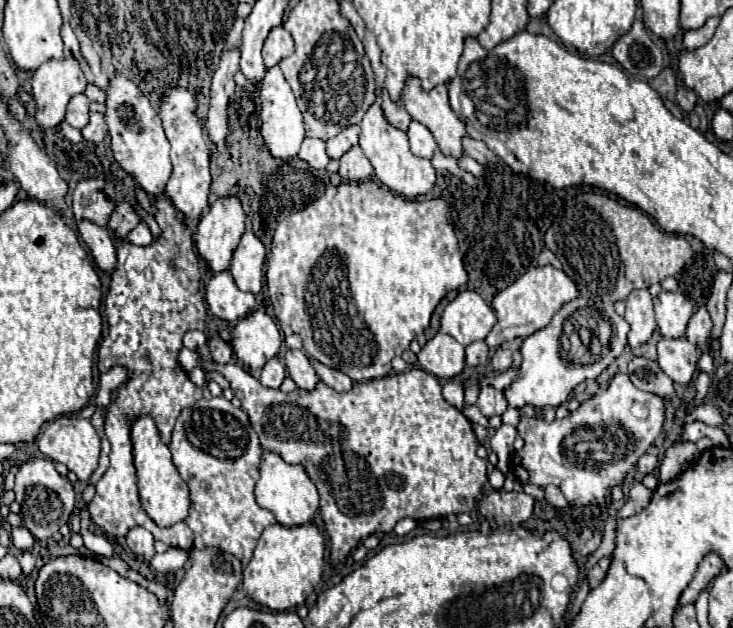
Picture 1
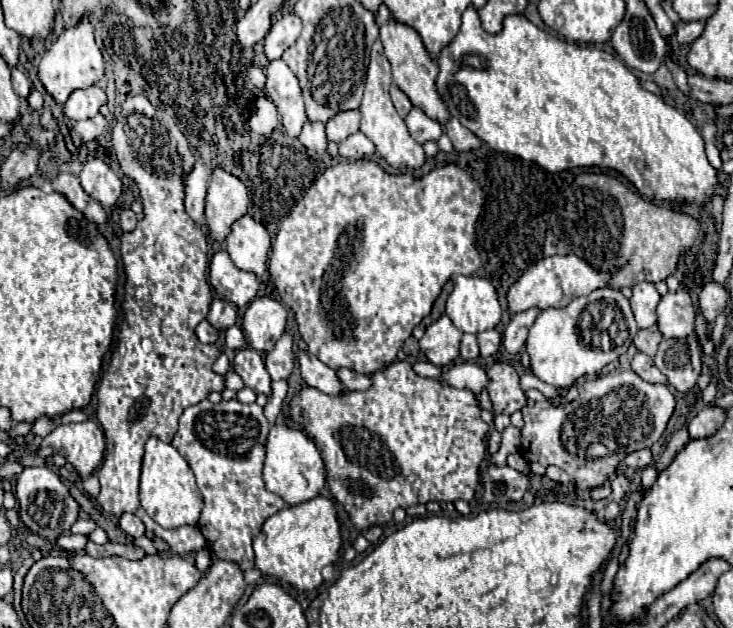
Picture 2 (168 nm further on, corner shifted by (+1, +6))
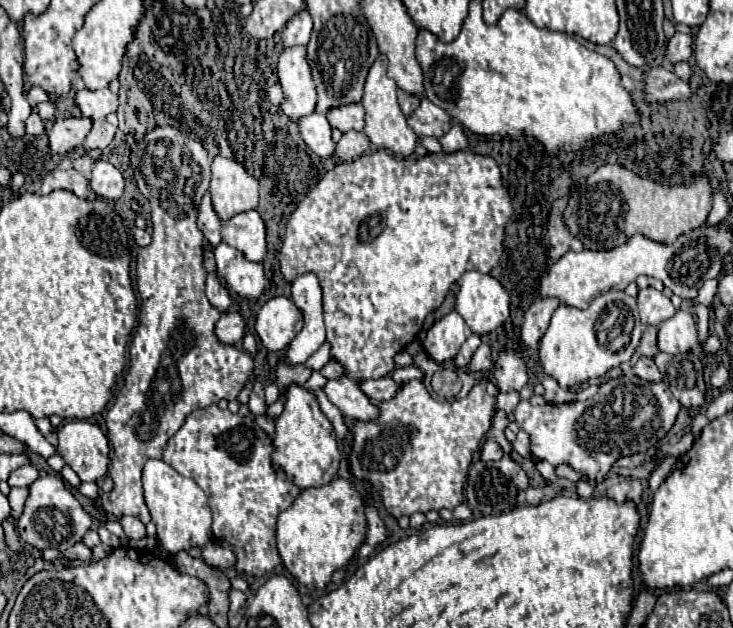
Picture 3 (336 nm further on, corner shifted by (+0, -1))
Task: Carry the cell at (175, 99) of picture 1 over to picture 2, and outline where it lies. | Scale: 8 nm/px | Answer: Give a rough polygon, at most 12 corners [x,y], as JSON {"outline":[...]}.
{"outline":[[196,158],[184,178],[184,208],[204,226],[204,186],[210,172]]}

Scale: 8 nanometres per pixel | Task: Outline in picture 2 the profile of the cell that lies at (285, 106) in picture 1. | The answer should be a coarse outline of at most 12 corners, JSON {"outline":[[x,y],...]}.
{"outline":[[284,60],[266,68],[266,92],[288,136],[308,122],[302,90]]}

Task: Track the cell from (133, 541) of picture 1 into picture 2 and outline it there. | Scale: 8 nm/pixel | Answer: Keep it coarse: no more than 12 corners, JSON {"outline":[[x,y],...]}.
{"outline":[[122,514],[120,528],[130,538],[144,536],[144,524],[134,514]]}

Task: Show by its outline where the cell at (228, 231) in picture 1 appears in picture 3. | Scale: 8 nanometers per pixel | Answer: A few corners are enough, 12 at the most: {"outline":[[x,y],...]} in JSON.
{"outline":[[217,155],[211,197],[221,221],[257,207],[259,183]]}

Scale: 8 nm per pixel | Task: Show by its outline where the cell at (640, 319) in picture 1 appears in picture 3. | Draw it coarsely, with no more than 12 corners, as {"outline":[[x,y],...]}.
{"outline":[[653,287],[637,295],[643,325],[675,315],[671,299]]}

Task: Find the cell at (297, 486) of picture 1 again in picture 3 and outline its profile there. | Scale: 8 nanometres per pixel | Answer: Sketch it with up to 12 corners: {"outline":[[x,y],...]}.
{"outline":[[291,383],[275,421],[273,463],[299,489],[341,461],[313,391]]}

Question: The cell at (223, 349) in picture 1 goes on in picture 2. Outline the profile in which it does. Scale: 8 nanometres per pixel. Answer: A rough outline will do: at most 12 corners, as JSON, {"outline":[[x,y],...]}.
{"outline":[[212,300],[208,322],[218,332],[236,324],[230,302]]}

